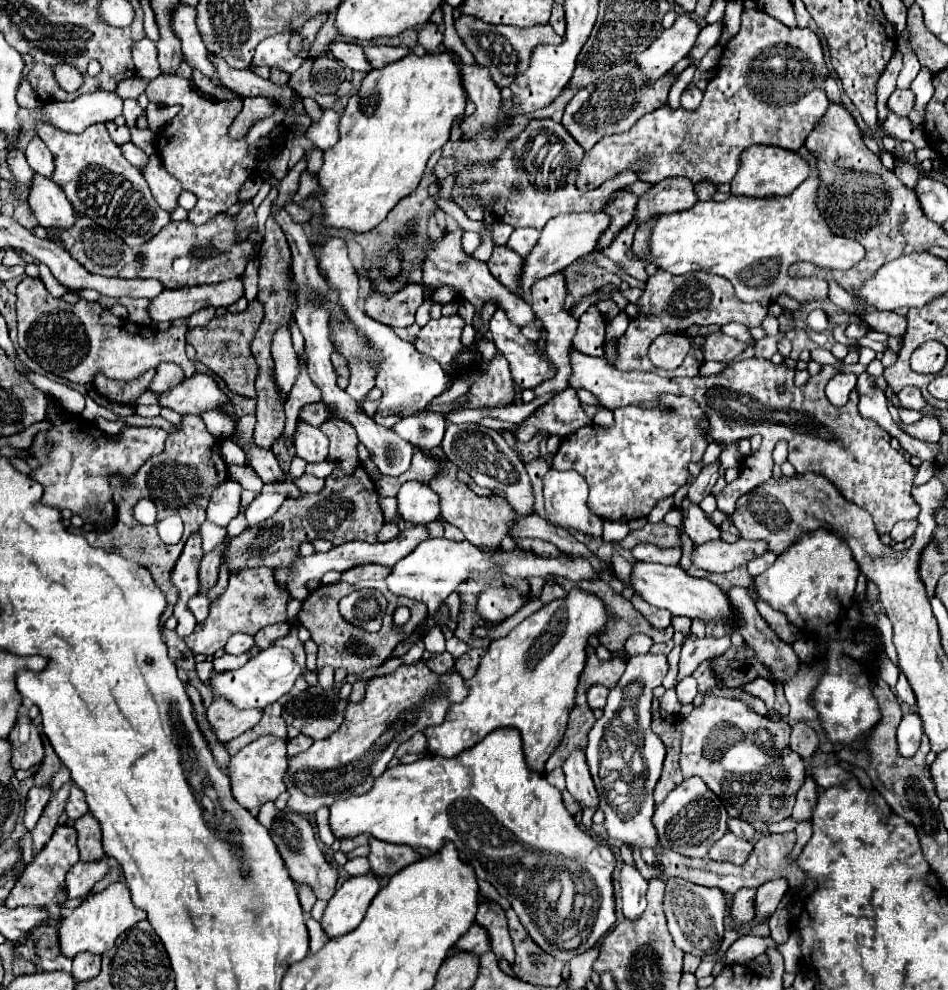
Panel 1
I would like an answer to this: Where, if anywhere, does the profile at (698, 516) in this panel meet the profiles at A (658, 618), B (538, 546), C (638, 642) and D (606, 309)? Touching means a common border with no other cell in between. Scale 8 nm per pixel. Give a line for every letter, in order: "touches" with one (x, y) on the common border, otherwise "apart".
A: apart
B: apart
C: apart
D: apart

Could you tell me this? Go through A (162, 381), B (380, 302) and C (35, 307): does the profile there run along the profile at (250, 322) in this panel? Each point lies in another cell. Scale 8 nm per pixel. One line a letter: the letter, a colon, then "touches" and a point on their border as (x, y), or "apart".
A: apart
B: apart
C: touches (185, 336)

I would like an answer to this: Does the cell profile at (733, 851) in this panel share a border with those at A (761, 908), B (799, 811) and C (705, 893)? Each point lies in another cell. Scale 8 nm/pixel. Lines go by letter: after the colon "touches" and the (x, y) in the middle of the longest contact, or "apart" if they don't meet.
A: apart
B: apart
C: apart

